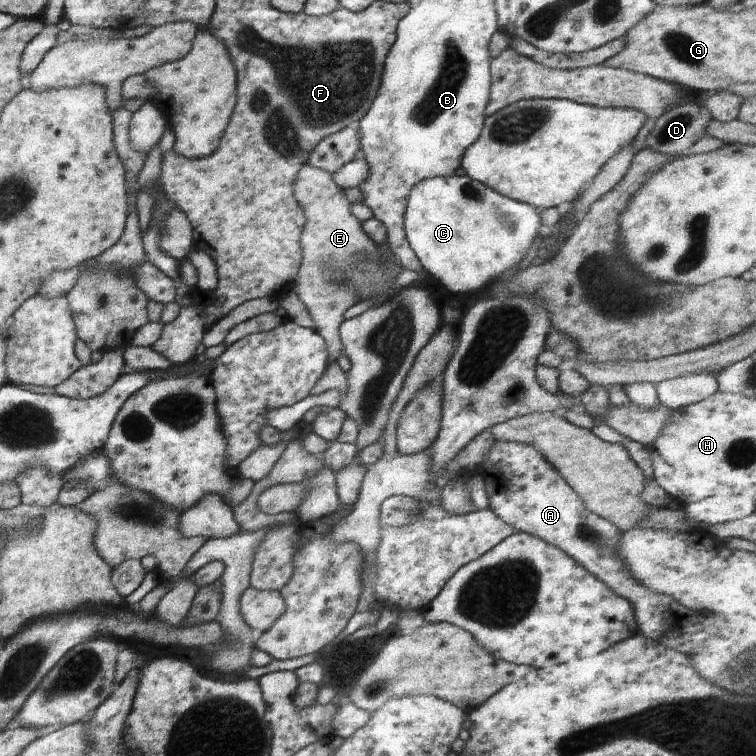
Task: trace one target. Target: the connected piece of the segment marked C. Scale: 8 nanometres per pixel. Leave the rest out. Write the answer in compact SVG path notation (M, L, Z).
M465 172L419 182L411 190L404 219L406 240L419 258L423 270L432 279L444 284L453 296L474 294L490 282L502 279L524 258L536 240L541 224L540 211L536 207L497 193L484 183L471 179Z

